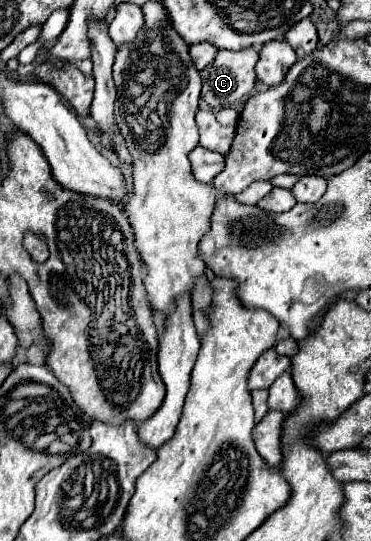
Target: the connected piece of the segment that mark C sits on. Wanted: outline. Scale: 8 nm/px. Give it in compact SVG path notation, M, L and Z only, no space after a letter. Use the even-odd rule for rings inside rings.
M219 49L213 63L201 71L201 97L213 109L229 107L241 101L255 85L255 63L259 55L255 49L227 51Z

